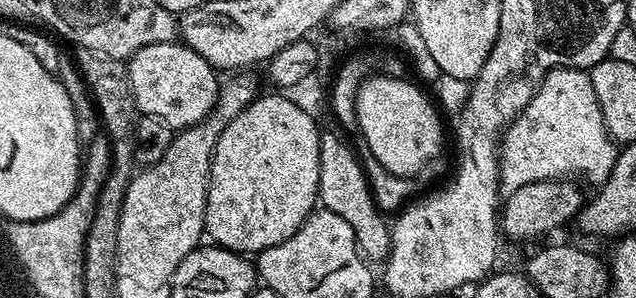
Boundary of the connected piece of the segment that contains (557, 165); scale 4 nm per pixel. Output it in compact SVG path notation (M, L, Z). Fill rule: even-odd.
M560 66L547 70L522 113L505 127L505 134L506 139L502 142L502 158L497 159L497 181L501 189L503 186L506 192L524 188L524 184L556 180L567 175L564 173L568 170L576 170L580 166L594 166L597 162L609 163L612 158L609 150L614 146L613 140L610 139L613 137L611 131L606 128L602 109L596 100L596 88L592 88L589 73L582 68Z

